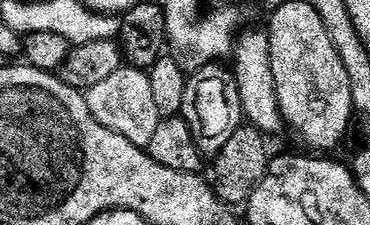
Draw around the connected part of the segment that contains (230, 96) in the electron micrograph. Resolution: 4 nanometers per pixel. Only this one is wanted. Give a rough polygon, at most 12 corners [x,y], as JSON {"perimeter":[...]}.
{"perimeter":[[231,68],[191,74],[180,116],[204,158],[246,121]]}

